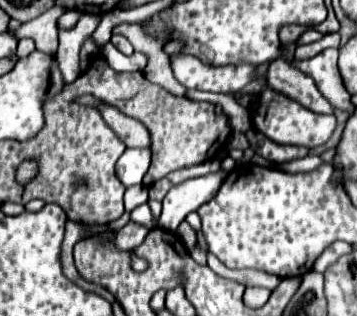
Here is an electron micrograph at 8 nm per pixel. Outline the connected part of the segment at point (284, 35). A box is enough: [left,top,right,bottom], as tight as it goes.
[280,25,306,45]

